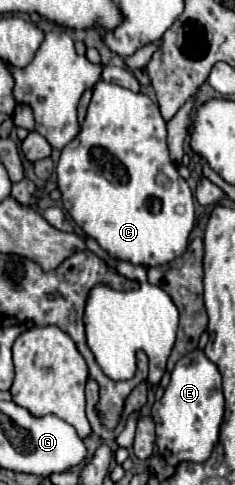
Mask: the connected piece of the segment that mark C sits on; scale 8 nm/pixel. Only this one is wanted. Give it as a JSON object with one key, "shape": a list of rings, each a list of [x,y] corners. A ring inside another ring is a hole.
{"shape":[[[99,81],[79,135],[61,151],[57,181],[65,209],[89,237],[119,261],[157,267],[181,257],[189,247],[189,235],[195,223],[193,193],[169,159],[165,137],[165,121],[159,107],[147,95]]]}

